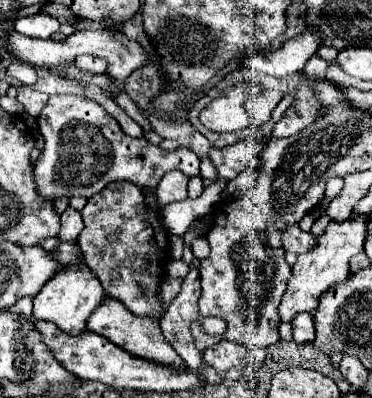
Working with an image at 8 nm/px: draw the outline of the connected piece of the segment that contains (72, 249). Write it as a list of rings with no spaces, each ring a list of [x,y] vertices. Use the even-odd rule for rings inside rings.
[[[60,243],[54,251],[58,251],[56,259],[60,259],[60,263],[64,263],[64,267],[34,297],[34,317],[56,323],[68,335],[80,335],[80,333],[88,331],[86,321],[94,313],[94,309],[102,303],[104,289],[102,289],[100,281],[96,279],[96,275],[92,275],[86,269],[82,259],[76,257],[76,251],[80,251],[76,243]]]

